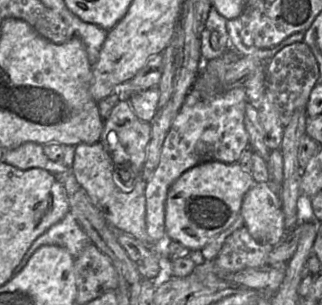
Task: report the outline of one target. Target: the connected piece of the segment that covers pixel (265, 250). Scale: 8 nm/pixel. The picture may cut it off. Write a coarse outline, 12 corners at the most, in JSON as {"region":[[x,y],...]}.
{"region":[[243,226],[214,260],[221,272],[266,266],[273,247]]}

